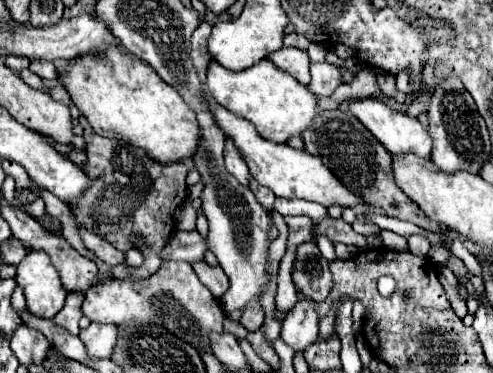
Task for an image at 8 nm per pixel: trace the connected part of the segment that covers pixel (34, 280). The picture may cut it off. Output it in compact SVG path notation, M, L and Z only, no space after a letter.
M32 250L16 266L16 282L24 290L26 306L40 318L54 318L66 300L60 276L42 250Z

